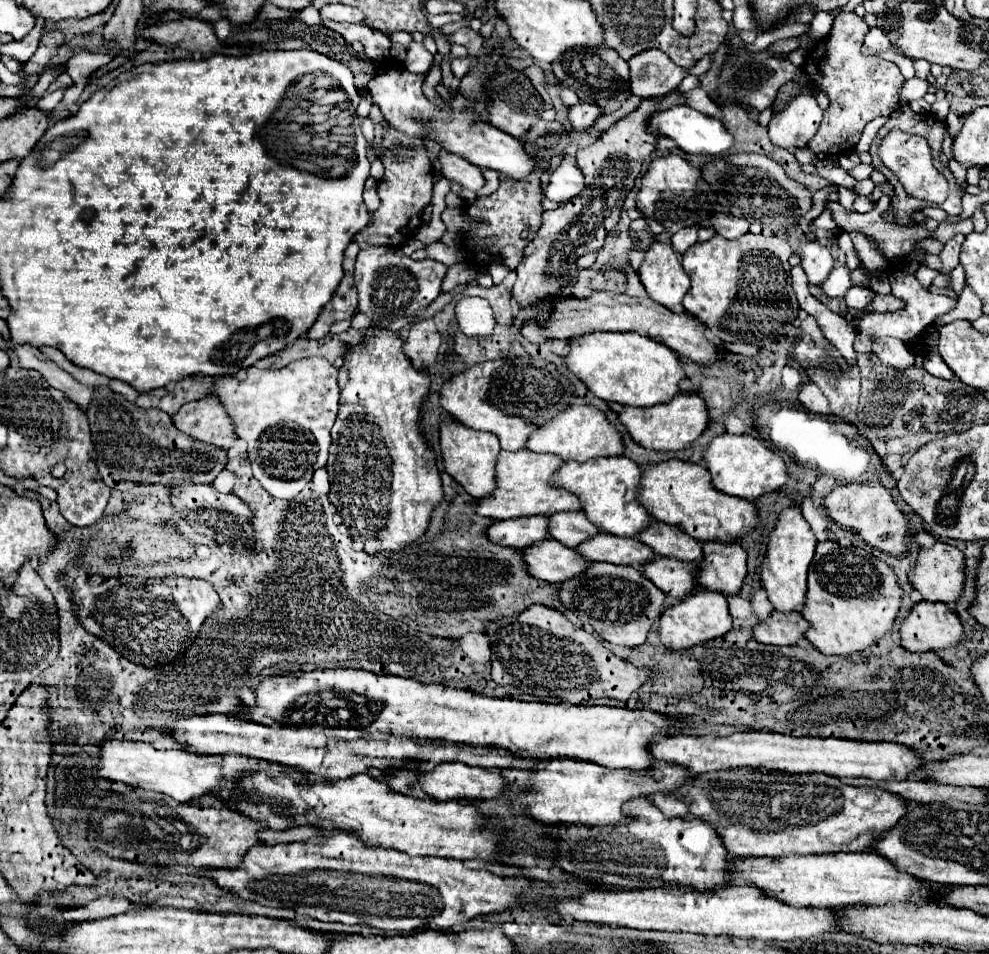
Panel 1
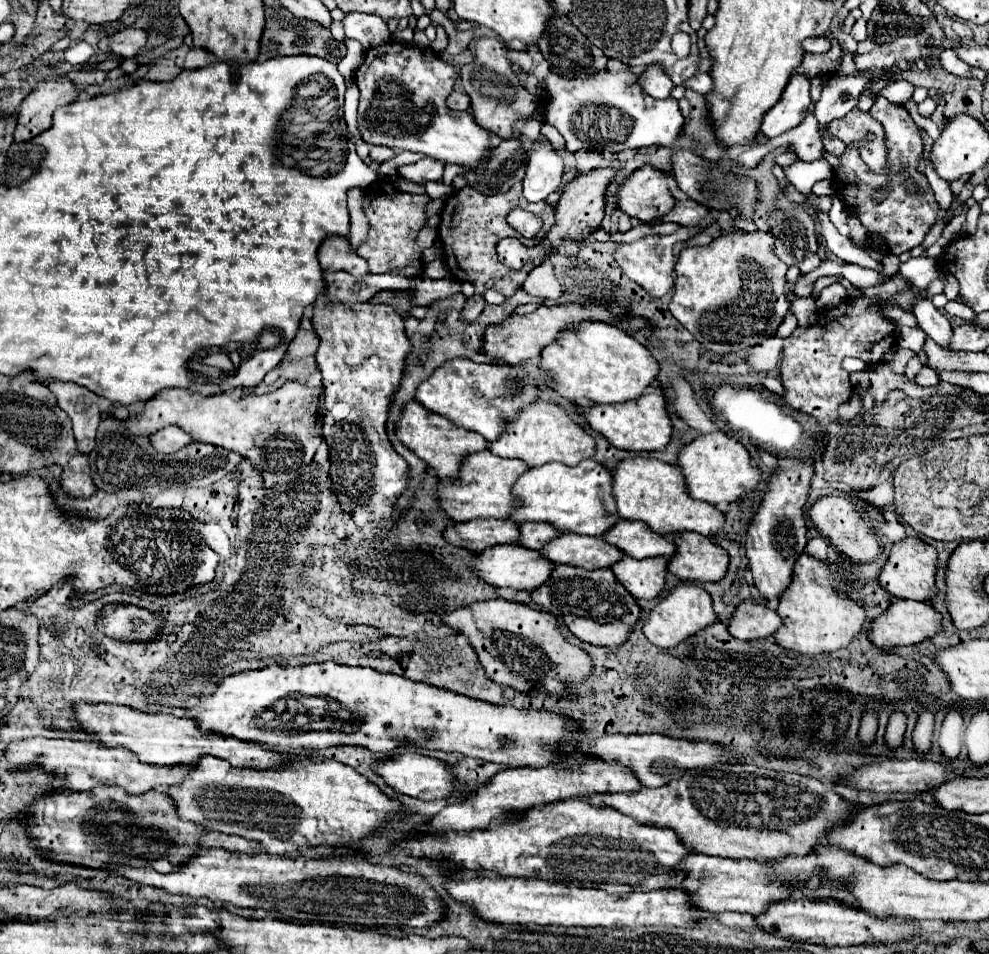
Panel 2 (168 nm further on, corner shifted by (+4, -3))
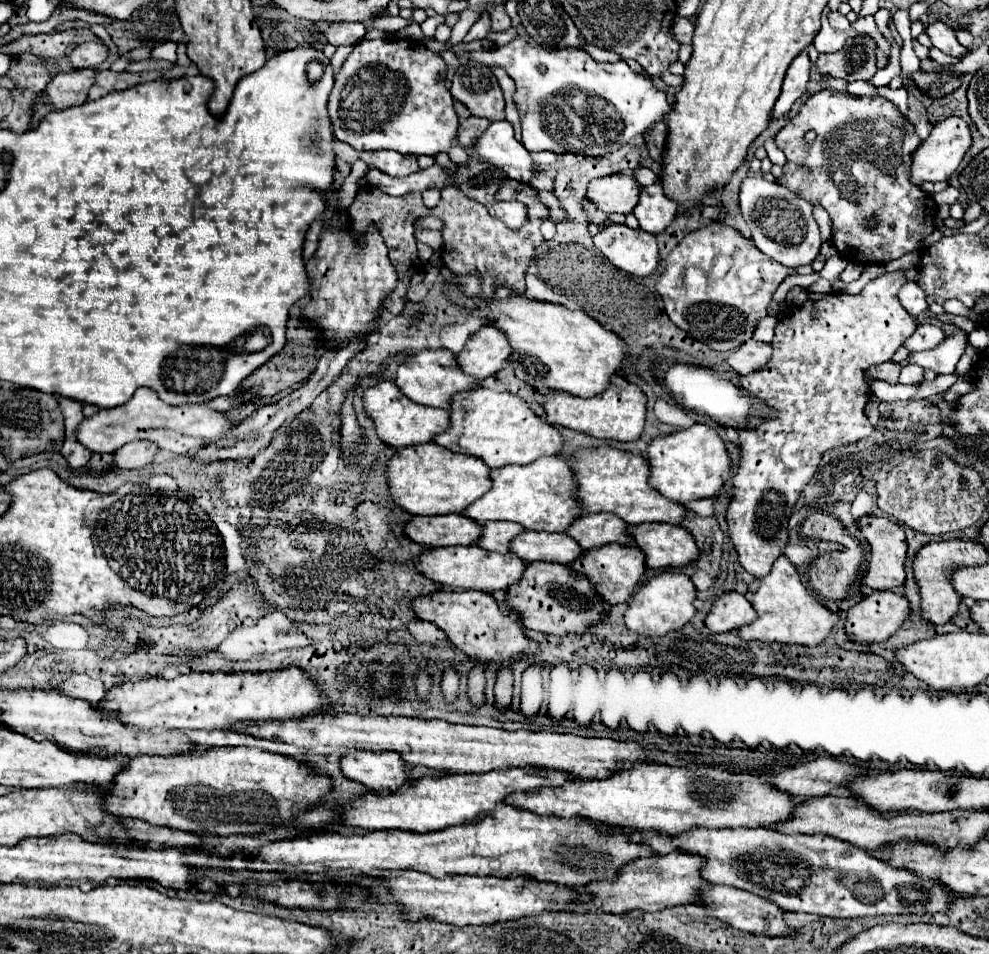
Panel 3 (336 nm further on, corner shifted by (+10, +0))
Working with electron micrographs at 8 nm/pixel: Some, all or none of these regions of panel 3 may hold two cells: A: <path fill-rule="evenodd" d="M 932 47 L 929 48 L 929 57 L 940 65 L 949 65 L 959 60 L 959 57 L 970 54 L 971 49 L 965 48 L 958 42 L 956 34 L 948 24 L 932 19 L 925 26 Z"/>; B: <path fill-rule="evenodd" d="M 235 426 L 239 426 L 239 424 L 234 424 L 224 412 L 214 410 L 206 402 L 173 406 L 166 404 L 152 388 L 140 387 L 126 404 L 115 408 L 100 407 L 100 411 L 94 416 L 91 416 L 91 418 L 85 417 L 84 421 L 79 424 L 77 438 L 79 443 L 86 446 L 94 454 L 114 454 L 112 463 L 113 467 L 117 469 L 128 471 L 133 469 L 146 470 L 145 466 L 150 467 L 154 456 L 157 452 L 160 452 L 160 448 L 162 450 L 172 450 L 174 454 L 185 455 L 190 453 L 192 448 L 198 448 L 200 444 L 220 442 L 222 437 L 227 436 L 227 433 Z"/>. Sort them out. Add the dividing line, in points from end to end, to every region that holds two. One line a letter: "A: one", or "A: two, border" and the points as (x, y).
A: two, border (932, 47), (937, 47), (946, 54), (958, 58)
B: two, border (159, 448), (147, 439), (138, 439), (124, 443), (114, 453)

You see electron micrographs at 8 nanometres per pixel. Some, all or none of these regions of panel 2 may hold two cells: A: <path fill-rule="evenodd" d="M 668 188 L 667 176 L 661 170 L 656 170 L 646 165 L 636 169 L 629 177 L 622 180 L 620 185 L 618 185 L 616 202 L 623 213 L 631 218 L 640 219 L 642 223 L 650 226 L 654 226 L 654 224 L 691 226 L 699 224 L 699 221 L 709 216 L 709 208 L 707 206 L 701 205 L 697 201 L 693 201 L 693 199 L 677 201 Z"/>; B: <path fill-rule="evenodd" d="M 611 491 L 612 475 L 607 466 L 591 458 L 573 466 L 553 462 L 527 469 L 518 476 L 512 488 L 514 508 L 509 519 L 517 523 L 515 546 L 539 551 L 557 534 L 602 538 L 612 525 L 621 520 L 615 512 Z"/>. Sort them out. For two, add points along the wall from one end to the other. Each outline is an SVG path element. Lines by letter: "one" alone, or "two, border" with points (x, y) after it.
A: two, border (675, 200), (670, 210), (661, 217), (655, 218), (649, 224)
B: two, border (517, 524), (525, 521), (544, 522), (551, 525), (559, 533)

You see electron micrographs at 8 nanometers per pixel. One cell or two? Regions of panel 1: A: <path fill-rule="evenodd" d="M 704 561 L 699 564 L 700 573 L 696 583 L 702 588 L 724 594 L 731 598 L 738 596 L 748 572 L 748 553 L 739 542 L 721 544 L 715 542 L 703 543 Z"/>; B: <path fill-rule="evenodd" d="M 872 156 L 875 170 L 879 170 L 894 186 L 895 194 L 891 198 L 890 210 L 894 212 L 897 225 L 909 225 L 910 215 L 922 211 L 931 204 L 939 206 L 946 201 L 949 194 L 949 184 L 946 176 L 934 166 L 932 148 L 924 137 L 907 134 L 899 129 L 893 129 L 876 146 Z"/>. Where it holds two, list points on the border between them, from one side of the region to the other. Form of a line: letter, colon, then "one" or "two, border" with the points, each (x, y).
A: one
B: two, border (878, 144), (879, 158), (896, 177), (903, 189), (910, 195), (924, 199), (930, 204)

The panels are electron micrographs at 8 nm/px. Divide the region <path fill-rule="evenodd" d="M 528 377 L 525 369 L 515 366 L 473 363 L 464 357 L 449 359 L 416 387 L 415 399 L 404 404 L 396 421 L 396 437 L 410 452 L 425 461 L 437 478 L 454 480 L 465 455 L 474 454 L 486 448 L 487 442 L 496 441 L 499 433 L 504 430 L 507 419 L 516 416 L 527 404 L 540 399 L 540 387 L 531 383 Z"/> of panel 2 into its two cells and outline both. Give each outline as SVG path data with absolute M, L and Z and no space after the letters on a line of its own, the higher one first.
M469 358L449 359L436 368L415 391L415 401L426 409L449 419L458 427L480 433L486 442L496 441L507 419L521 408L540 399L538 385L530 382L525 369L506 364L479 364Z
M412 399L404 404L400 417L396 421L396 437L398 441L426 462L430 471L439 479L454 480L460 470L461 460L467 454L486 448L487 442L480 433L458 427L455 423L429 411L419 401Z

